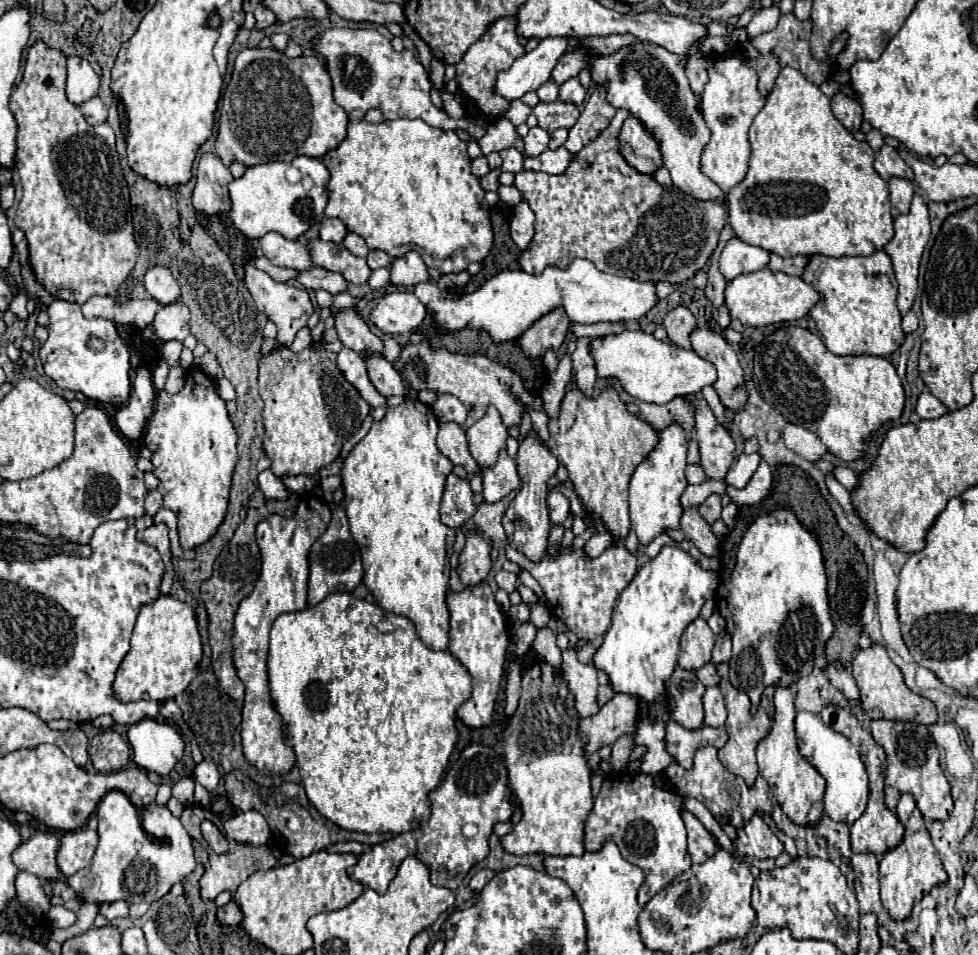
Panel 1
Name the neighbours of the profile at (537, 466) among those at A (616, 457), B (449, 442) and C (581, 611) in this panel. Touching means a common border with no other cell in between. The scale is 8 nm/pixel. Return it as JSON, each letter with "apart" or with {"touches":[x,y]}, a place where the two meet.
{"A":{"touches":[552,453]},"B":"apart","C":{"touches":[526,555]}}

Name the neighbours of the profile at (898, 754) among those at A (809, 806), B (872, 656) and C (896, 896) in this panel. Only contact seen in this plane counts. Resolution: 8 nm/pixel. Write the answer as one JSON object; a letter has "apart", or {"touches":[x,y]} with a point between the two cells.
{"A":"apart","B":{"touches":[900,719]},"C":{"touches":[916,804]}}

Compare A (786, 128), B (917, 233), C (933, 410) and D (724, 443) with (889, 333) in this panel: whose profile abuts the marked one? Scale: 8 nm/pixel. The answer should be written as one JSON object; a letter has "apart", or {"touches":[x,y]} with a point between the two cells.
{"A":{"touches":[846,255]},"B":{"touches":[896,281]},"C":"apart","D":"apart"}

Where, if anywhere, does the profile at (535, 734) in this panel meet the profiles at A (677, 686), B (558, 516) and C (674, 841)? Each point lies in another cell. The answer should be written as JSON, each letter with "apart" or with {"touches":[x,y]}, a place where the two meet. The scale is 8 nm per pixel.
{"A":"apart","B":"apart","C":{"touches":[584,823]}}

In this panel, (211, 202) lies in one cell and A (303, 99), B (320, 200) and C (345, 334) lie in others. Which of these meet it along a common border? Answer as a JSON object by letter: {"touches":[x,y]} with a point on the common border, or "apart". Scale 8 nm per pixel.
{"A":{"touches":[220,159]},"B":{"touches":[227,196]},"C":"apart"}

